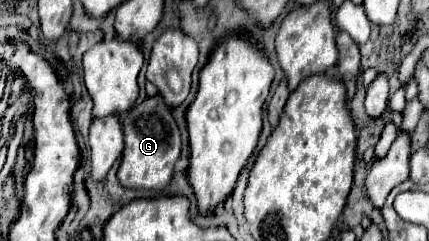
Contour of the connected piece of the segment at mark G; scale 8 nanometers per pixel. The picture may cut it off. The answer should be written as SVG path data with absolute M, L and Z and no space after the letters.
M160 95L134 105L124 123L124 153L118 169L118 179L130 189L164 189L174 173L174 163L180 157L180 131L170 107Z

